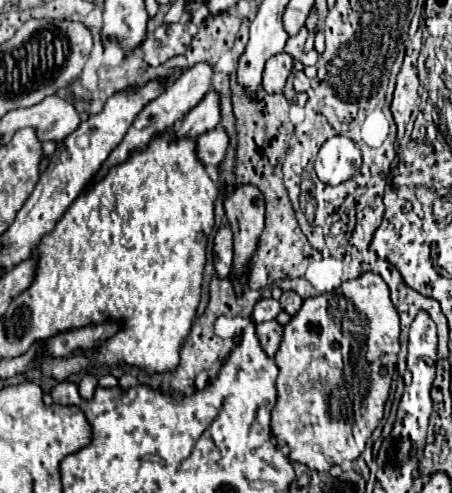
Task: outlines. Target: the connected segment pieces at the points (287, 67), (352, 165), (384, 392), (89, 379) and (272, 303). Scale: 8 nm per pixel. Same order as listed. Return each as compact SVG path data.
M280 52L276 56L272 56L268 62L266 62L266 68L264 68L264 80L262 80L262 88L268 92L268 94L278 94L284 90L284 84L286 84L286 78L288 74L292 72L292 56L286 54L286 52Z
M332 136L326 140L314 160L316 176L330 186L350 180L362 164L358 146L346 136Z
M362 274L354 280L344 282L334 294L320 294L314 298L306 298L300 312L284 326L284 338L282 344L274 356L274 364L278 366L278 400L276 406L272 410L272 418L270 418L270 428L272 428L272 436L276 438L276 446L292 460L292 462L300 462L304 466L308 466L310 470L316 472L328 472L332 466L336 464L344 464L344 462L354 462L362 450L358 448L356 440L354 440L354 428L370 428L372 430L378 426L378 420L382 420L384 416L384 404L388 400L390 394L390 384L392 384L392 374L396 370L396 356L398 356L398 336L400 336L400 318L396 308L390 302L390 290L386 286L386 282L378 276L378 274Z
M84 376L84 378L80 380L80 384L78 384L78 392L80 392L80 396L82 396L82 398L90 400L90 398L94 396L96 386L98 386L96 376Z
M262 298L260 302L256 302L254 306L254 312L252 312L252 320L254 324L260 324L260 322L268 322L268 320L274 320L278 314L280 314L280 302L274 300L274 298Z

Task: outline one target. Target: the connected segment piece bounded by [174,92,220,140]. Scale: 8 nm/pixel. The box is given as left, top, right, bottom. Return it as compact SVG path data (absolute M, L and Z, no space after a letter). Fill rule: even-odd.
M208 92L200 104L196 108L192 108L182 122L178 122L174 126L174 132L178 132L178 136L188 138L188 140L196 140L198 136L202 136L204 132L216 128L220 124L220 102L218 102L218 94L216 92Z

